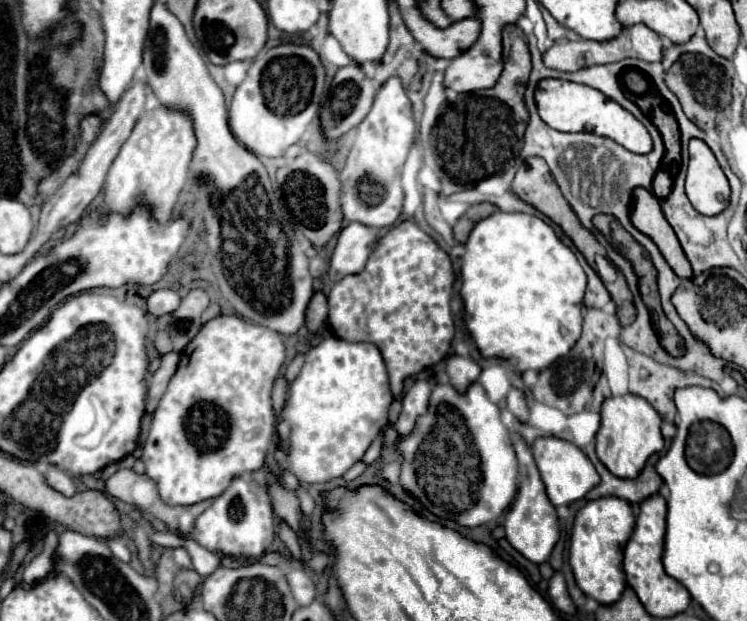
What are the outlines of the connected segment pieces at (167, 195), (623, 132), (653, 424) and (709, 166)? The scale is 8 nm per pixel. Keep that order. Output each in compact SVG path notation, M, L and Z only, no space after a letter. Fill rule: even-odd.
M158 106L148 110L134 126L130 138L114 158L106 182L102 210L130 214L138 204L148 204L154 218L164 222L178 202L178 194L188 178L196 134L192 116L186 110Z
M548 78L540 82L536 90L536 104L538 104L540 118L558 132L594 132L598 136L612 138L614 142L622 144L626 150L636 154L648 154L654 148L652 138L642 122L638 122L620 104L616 104L614 100L606 98L604 94L600 94L590 86Z
M624 394L624 396L610 396L602 402L602 424L596 434L596 456L612 474L618 478L636 478L640 474L640 466L652 456L654 452L664 448L664 438L660 434L660 416L644 398L636 394Z
M690 140L686 194L704 216L716 216L730 204L730 184L716 156L702 140Z

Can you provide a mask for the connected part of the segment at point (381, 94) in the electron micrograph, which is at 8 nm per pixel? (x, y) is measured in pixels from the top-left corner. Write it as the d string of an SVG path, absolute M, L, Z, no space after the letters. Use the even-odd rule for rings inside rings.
M392 76L378 90L368 116L358 126L358 136L348 154L342 180L342 212L348 222L360 222L372 228L392 226L402 212L402 166L414 144L416 122L412 120L412 104L402 80Z

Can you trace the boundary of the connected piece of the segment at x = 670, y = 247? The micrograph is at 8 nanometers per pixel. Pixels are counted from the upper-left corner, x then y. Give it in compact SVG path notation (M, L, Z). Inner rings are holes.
M644 188L634 190L632 224L656 242L656 246L660 248L666 262L672 266L672 270L680 278L690 280L694 276L692 264L686 258L686 254L680 246L680 240L676 238L676 232L668 224L664 212L662 212L660 200L650 190L644 190Z

